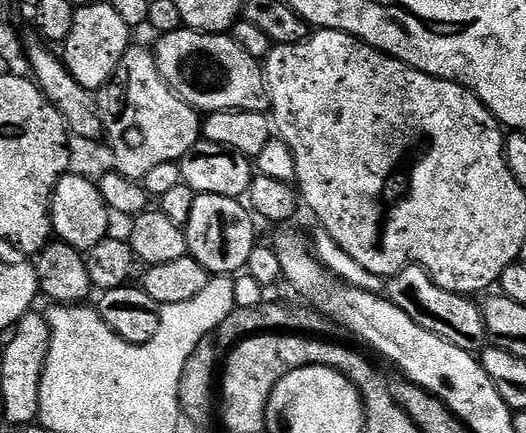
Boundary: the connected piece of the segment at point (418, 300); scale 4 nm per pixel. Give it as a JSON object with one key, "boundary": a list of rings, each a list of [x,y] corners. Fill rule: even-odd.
{"boundary":[[[406,265],[404,270],[384,283],[383,294],[391,304],[395,304],[395,308],[407,312],[419,328],[427,328],[427,332],[443,336],[443,340],[447,340],[447,344],[455,344],[455,348],[477,352],[486,345],[485,321],[478,303],[472,297],[439,288],[422,266]]]}

